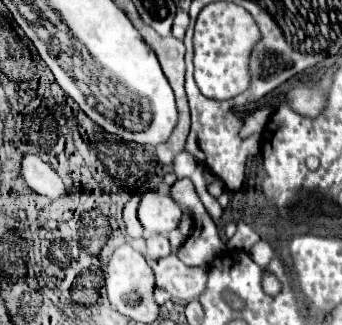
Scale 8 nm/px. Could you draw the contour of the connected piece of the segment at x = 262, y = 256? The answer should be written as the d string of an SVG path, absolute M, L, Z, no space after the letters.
M260 240L260 242L250 250L250 254L252 254L254 262L258 262L260 266L266 266L266 264L268 264L268 260L274 256L274 250L270 248L270 244L268 244L268 242Z

